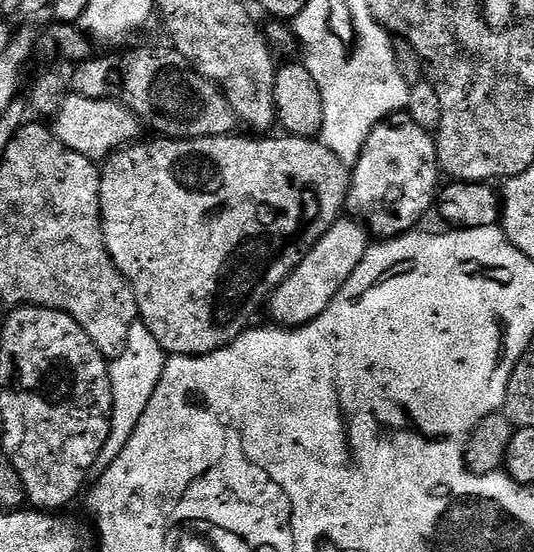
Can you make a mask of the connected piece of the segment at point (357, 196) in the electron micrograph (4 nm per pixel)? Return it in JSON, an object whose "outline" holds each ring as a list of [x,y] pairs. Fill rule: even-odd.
{"outline":[[[398,113],[385,119],[367,137],[361,156],[352,164],[349,176],[349,196],[345,198],[345,211],[356,219],[374,240],[398,239],[418,226],[428,211],[432,212],[439,194],[439,164],[436,138],[408,113]]]}

